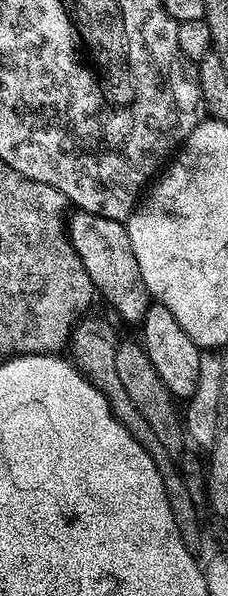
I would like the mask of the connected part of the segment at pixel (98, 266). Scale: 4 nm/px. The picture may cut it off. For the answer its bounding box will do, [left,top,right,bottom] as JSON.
[65,210,153,325]

